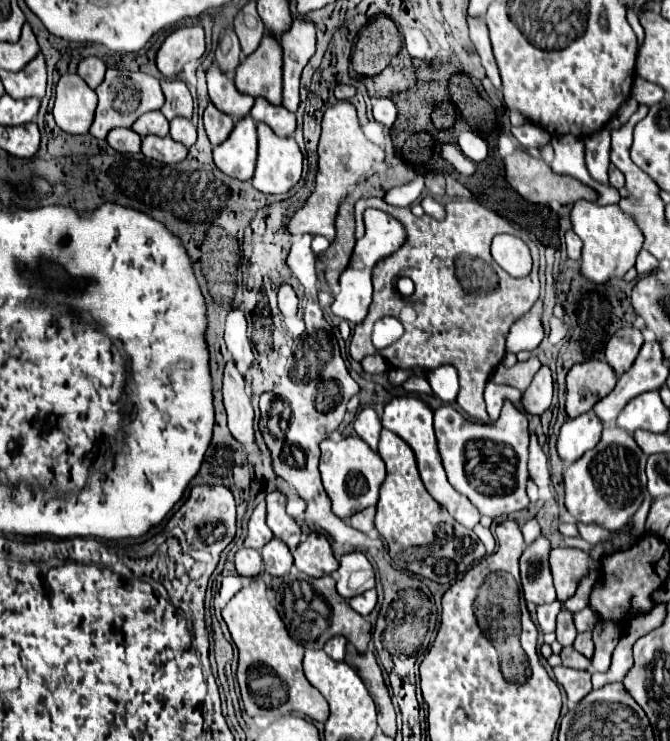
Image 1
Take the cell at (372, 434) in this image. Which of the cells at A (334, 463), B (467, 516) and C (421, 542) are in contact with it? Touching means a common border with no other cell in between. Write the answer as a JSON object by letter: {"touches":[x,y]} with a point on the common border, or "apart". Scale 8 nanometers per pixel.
{"A":{"touches":[367,443]},"B":{"touches":[380,420]},"C":{"touches":[379,439]}}

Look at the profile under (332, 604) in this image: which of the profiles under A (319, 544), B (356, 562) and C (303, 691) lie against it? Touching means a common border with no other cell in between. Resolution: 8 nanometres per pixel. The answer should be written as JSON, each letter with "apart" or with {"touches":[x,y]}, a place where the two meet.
{"A":{"touches":[314,576]},"B":{"touches":[337,589]},"C":{"touches":[288,632]}}

